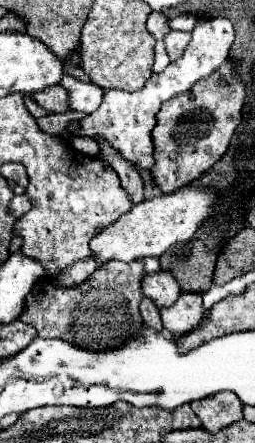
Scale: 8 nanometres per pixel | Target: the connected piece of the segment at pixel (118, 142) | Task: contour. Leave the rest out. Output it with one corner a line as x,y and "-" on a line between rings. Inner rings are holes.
225,17
199,19
193,29
193,39
185,47
179,61
169,63
169,67
161,73
153,73
147,79
145,87
139,91
133,91
133,93
117,91
117,89
105,91
101,107
81,121
79,135
87,135
87,137
101,135
115,149
119,149
127,161
149,171
149,167
153,165
153,161
151,161
151,157
153,157
151,129
155,127
155,115
157,115
161,103
173,99
175,95
179,95
183,91
189,91
199,79
205,79
211,73
215,73
215,69
219,69
225,63
225,59
229,57
229,49
234,40
235,31
229,19
225,19

